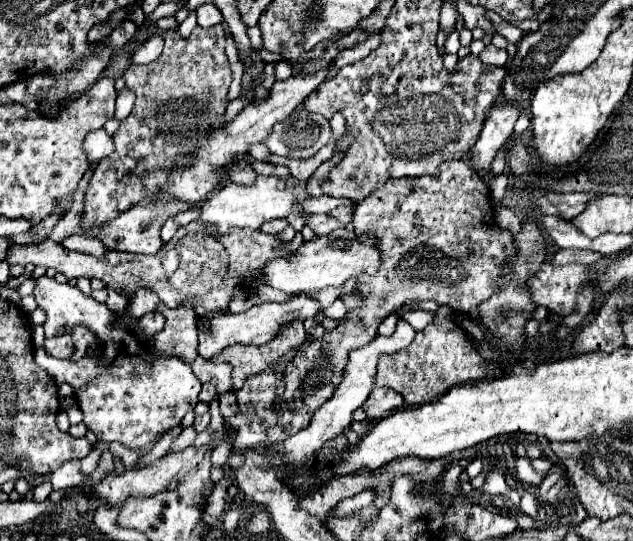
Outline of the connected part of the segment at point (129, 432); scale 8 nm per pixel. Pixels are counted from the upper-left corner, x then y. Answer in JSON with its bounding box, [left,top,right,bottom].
[33,276,201,450]

